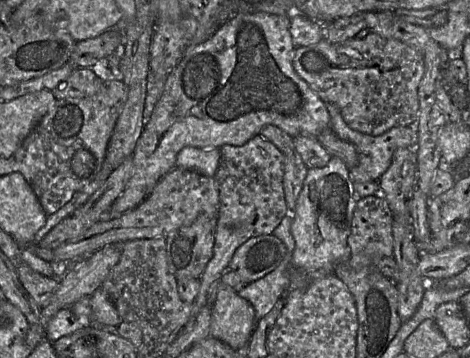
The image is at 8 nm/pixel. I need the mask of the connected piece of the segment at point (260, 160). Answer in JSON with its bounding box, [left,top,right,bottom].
[192,135,290,316]

